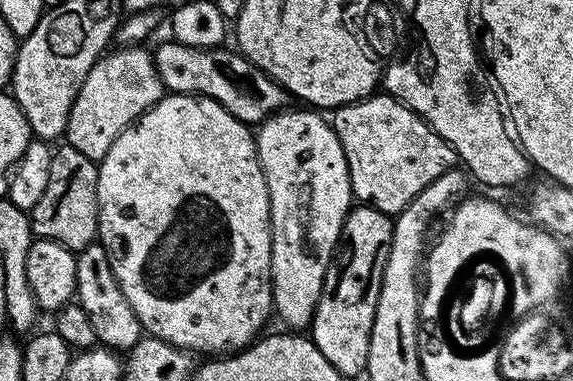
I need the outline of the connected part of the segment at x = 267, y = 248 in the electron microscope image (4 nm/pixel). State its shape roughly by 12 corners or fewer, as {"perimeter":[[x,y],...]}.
{"perimeter":[[165,95],[99,161],[99,243],[149,337],[274,312],[253,129]]}

